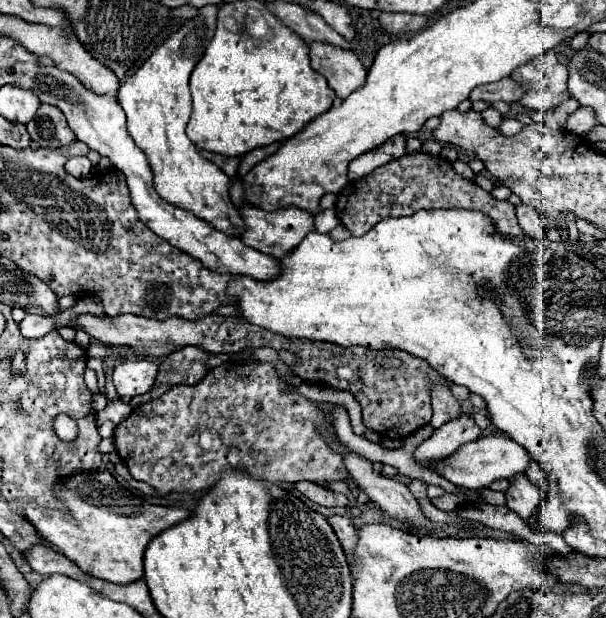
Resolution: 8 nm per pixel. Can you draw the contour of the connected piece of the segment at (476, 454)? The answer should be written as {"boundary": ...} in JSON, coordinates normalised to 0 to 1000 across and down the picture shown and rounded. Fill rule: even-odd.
{"boundary":[[[797,706],[757,725],[757,731],[751,731],[751,738],[741,738],[731,751],[718,751],[715,761],[754,786],[764,786],[774,793],[794,793],[794,790],[807,790],[810,780],[817,777],[827,777],[827,773],[843,777],[856,767],[866,767],[876,748],[880,748],[880,738],[850,712],[833,706]]]}

